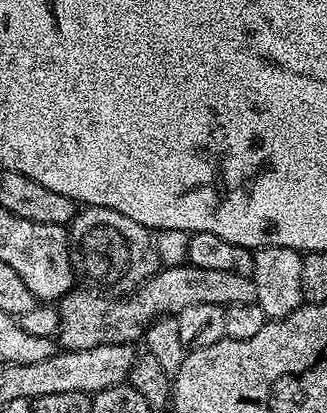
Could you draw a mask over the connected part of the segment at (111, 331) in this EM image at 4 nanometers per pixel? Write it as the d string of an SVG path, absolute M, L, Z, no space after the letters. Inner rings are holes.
M184 264L179 266L163 266L162 268L156 270L155 274L147 282L144 282L142 286L136 286L134 290L130 291L126 296L119 296L123 298L106 298L103 293L95 288L87 288L91 290L79 290L80 288L73 288L70 290L66 296L59 299L57 303L57 309L59 311L59 333L57 335L57 342L63 350L88 350L89 348L97 348L98 346L126 346L128 344L135 344L146 335L147 330L158 318L164 316L178 316L182 310L185 308L190 308L193 304L217 304L224 308L232 306L233 304L249 304L255 301L257 296L257 288L255 287L255 282L250 277L237 276L237 272L216 272L209 270L209 268L197 268L196 266L190 264Z

